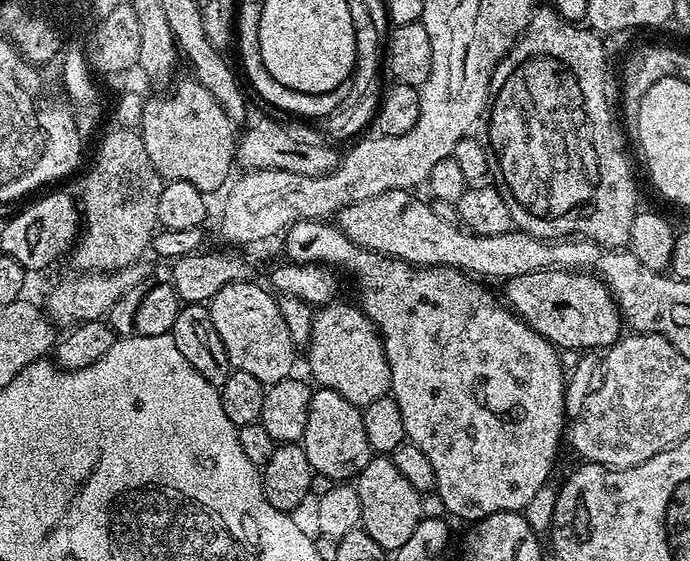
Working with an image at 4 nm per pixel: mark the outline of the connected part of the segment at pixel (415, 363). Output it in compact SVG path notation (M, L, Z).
M324 220L294 222L283 233L283 240L284 252L288 255L285 257L289 261L298 264L331 266L333 269L345 268L350 275L356 276L356 288L360 291L358 307L368 315L369 322L376 327L376 331L380 333L380 340L384 343L384 353L386 362L390 366L390 378L392 379L390 395L398 402L398 410L402 410L405 437L411 444L418 446L418 450L422 450L422 454L426 454L430 466L434 466L434 478L436 479L434 492L435 495L440 495L445 510L449 512L447 515L449 517L457 516L460 520L468 520L467 522L475 522L499 512L523 513L530 498L534 498L534 494L538 494L538 490L545 488L551 481L548 479L552 476L552 467L555 466L556 455L560 452L560 439L563 436L565 439L566 436L566 413L564 411L566 375L564 376L564 368L560 365L561 353L556 345L546 338L542 338L542 334L538 334L525 320L521 320L508 307L507 303L501 302L499 299L496 301L492 297L491 290L484 285L487 283L473 278L469 273L463 272L459 268L447 268L446 266L417 268L394 256L368 252L365 248L359 248L357 244L351 244L341 234L339 228Z

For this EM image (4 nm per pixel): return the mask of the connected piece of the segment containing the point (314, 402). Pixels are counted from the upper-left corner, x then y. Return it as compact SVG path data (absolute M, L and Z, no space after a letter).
M317 387L310 398L310 418L306 418L306 434L302 446L310 458L313 472L326 474L337 482L348 482L372 461L372 447L366 442L366 426L362 426L363 411L342 394Z

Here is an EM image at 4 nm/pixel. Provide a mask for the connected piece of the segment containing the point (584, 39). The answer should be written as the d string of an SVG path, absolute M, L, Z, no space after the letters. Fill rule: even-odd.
M541 7L532 16L523 36L500 60L500 65L492 71L490 107L486 112L486 124L488 120L486 147L494 157L495 163L496 160L500 163L500 176L504 179L505 185L503 184L503 187L506 189L510 218L519 231L549 242L559 242L565 238L583 238L592 240L602 248L623 249L628 244L632 223L638 211L636 180L632 177L632 168L628 165L627 154L624 153L624 132L620 129L622 116L618 111L618 101L622 96L618 87L618 76L617 73L612 73L612 64L608 61L608 52L604 49L604 44L600 40L603 39L591 28L581 26L571 20L563 20L551 7ZM522 76L526 76L526 80L532 82L532 84L508 84L512 78L522 78Z

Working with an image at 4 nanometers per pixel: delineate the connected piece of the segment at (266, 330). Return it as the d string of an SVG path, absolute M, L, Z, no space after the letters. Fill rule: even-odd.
M236 280L230 286L222 286L222 290L214 294L208 309L210 318L214 318L214 330L218 330L222 346L226 346L233 369L258 378L258 382L267 386L293 375L292 363L296 360L298 346L290 338L279 299L267 287L264 289L256 283Z

